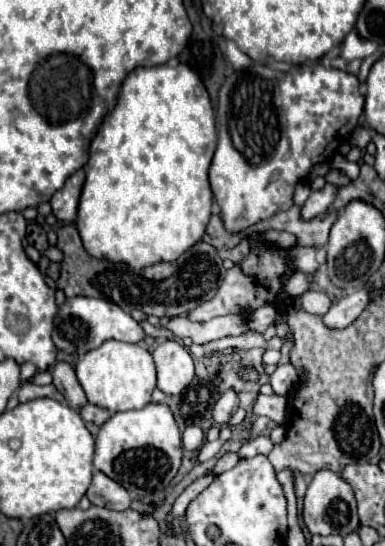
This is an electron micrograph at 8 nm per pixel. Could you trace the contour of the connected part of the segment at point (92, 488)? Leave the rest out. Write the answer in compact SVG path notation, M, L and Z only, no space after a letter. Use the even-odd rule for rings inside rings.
M101 471L93 473L93 483L87 489L87 497L93 505L109 507L115 511L123 511L123 509L131 507L129 493L119 483L115 483L113 479L109 479Z

